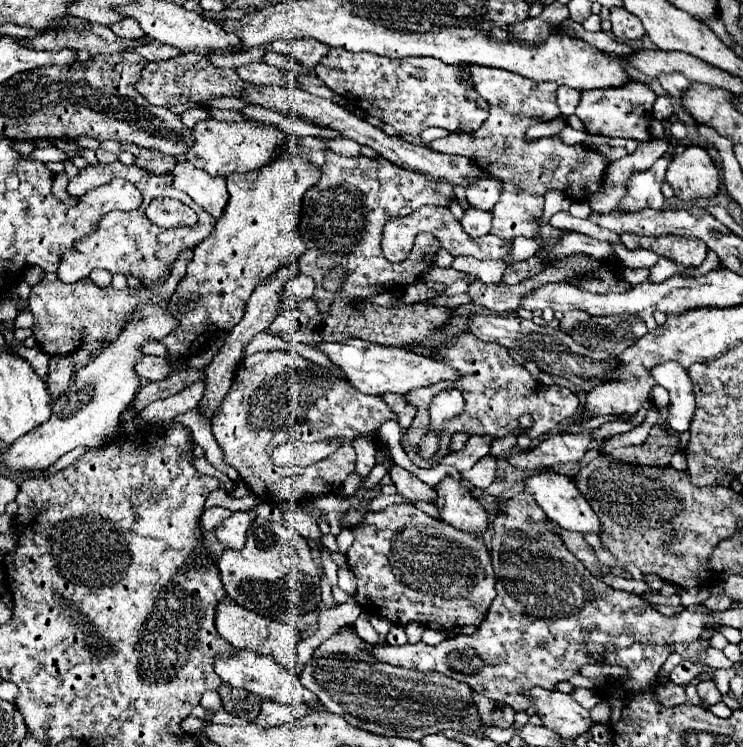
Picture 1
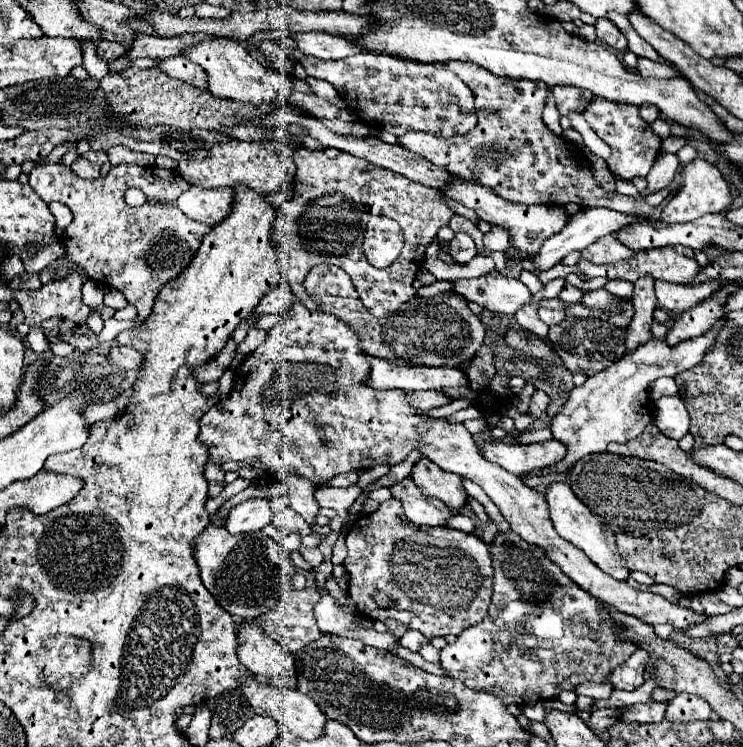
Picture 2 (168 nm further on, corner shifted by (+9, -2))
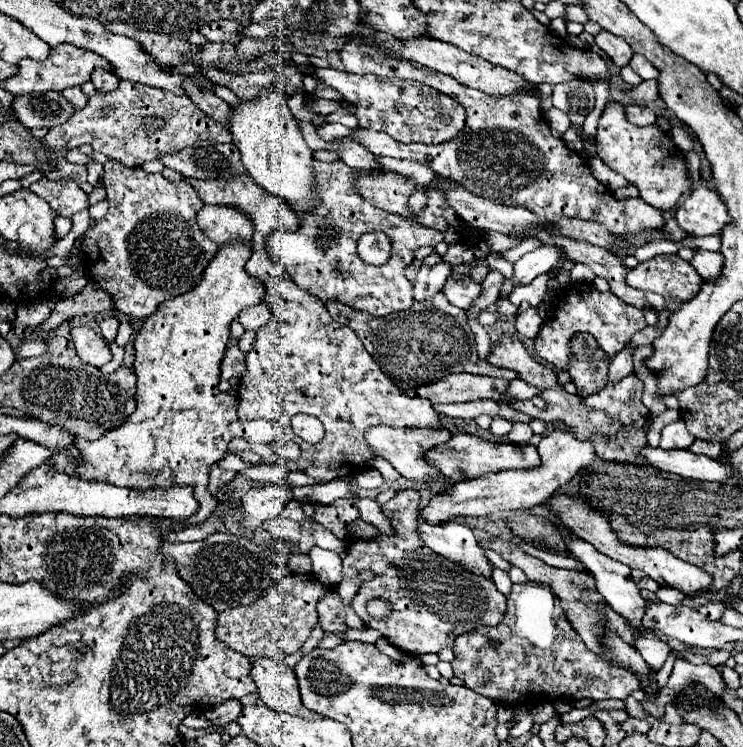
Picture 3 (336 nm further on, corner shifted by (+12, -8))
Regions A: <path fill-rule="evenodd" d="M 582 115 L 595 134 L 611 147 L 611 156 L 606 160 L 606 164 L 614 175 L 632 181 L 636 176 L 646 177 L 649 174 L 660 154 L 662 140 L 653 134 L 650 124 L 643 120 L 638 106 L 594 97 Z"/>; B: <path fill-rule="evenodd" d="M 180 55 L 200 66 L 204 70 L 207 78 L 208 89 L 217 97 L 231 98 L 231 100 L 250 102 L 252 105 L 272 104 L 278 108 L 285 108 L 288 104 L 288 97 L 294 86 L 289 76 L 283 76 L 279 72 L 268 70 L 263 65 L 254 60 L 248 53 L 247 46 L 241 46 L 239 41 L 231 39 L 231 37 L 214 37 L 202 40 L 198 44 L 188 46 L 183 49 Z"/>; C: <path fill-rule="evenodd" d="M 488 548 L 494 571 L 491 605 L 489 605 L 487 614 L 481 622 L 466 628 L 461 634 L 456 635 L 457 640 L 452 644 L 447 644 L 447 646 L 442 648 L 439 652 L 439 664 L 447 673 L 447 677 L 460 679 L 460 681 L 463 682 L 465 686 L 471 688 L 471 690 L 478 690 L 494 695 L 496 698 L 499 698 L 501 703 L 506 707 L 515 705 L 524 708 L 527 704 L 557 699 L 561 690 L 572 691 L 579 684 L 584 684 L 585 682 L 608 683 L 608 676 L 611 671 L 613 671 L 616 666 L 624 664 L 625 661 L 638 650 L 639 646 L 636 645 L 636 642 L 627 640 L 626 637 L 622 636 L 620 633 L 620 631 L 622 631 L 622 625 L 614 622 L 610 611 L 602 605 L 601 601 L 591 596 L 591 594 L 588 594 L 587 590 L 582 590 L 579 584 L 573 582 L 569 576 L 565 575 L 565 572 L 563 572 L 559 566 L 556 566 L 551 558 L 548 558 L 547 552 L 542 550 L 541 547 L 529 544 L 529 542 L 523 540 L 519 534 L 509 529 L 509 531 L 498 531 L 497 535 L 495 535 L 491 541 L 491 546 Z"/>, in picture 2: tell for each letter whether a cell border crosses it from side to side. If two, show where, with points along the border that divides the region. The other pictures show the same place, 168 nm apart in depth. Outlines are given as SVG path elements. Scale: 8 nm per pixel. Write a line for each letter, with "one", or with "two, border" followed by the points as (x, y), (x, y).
A: one
B: one
C: one

